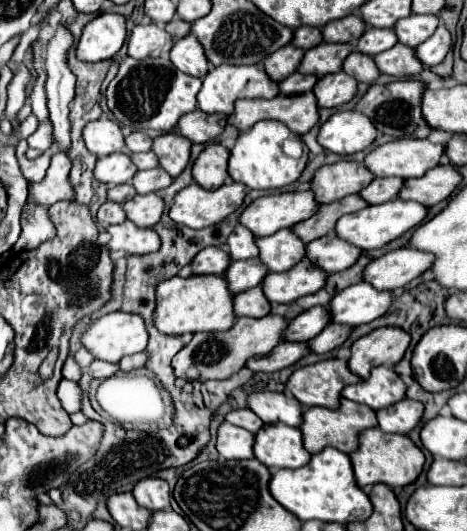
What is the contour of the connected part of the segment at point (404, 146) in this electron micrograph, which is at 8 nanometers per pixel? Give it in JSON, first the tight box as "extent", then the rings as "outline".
{"extent":[364,138,444,178],"outline":[[[402,138],[374,148],[366,158],[364,166],[376,176],[398,176],[398,178],[420,178],[426,170],[438,166],[444,154],[442,144],[432,144],[428,140]]]}

